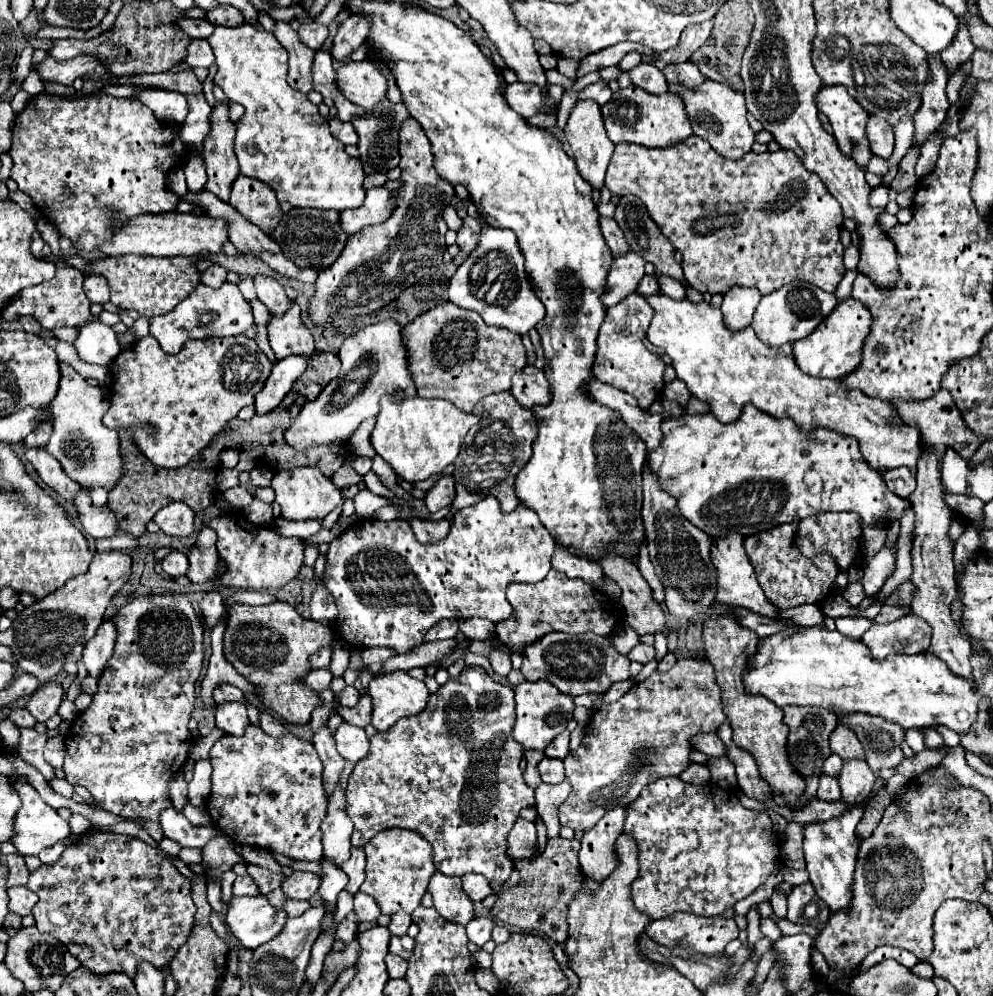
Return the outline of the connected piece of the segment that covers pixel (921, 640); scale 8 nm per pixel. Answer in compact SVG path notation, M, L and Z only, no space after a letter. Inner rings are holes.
M905 615L893 623L871 625L871 629L861 637L861 641L871 649L875 659L885 659L887 655L893 655L893 653L907 653L907 655L925 653L931 643L931 627L915 615Z

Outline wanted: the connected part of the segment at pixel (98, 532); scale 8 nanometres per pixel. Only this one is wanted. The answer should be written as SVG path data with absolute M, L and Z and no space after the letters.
M83 489L79 491L79 499L75 499L75 507L77 507L79 521L85 529L85 533L91 535L93 539L101 539L101 537L115 533L115 527L117 527L115 513L107 505L99 507L99 509L91 507L89 491L83 491Z

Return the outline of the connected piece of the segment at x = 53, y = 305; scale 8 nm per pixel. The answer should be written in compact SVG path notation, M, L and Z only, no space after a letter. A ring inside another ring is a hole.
M41 217L37 223L37 230L44 242L50 246L52 254L57 257L55 263L58 268L57 273L51 281L43 281L39 285L33 285L33 287L19 291L19 295L15 295L15 299L11 299L11 303L3 309L3 319L13 321L21 315L31 315L37 319L37 323L43 329L49 329L49 331L57 329L57 327L83 327L91 317L91 301L83 293L85 275L79 269L67 265L63 260L59 246L60 235L50 220Z

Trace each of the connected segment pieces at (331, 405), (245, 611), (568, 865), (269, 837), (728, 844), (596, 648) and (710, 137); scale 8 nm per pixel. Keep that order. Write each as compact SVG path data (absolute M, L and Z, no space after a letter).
M391 319L367 325L355 335L347 337L339 351L339 359L339 375L321 391L315 401L309 401L301 407L299 415L285 431L285 441L287 445L295 447L295 451L303 453L315 445L331 447L347 443L361 421L379 413L379 401L383 395L395 395L397 391L403 391L407 397L417 395L411 373L407 371L407 351L401 343L401 327Z
M277 601L263 607L231 603L225 621L223 653L237 673L257 687L257 699L263 707L277 713L289 725L307 725L313 709L321 707L321 697L303 683L303 677L311 671L309 657L331 643L331 627L303 619L289 603Z
M553 837L547 841L545 851L537 859L515 861L515 871L507 881L507 887L497 893L499 899L491 909L493 917L519 929L539 931L547 935L553 943L563 943L567 939L567 903L571 901L575 887L579 887L579 849L581 843L577 839Z
M249 725L243 739L223 735L213 745L211 765L213 789L207 799L207 811L215 827L229 839L241 845L257 845L297 861L321 859L319 825L327 813L327 797L321 781L323 765L311 743L291 733L269 737L261 729Z
M679 777L659 779L641 791L639 799L627 807L625 833L633 835L639 845L641 871L631 889L633 903L639 911L651 915L651 919L663 919L675 911L701 917L721 915L763 885L779 857L777 835L773 833L773 823L767 813L745 809L739 797L715 783L689 785Z
M553 631L543 635L541 639L537 639L533 645L525 647L523 651L523 665L521 665L521 673L525 675L527 681L547 681L551 685L555 685L561 693L577 697L577 695L585 695L585 693L605 693L613 683L617 681L625 681L629 679L629 659L625 655L621 655L613 643L611 637L601 637L595 633L581 633L581 635L569 635L569 633L561 633L561 631Z
M705 81L697 89L685 89L677 84L669 84L668 90L679 95L685 103L685 111L691 121L691 129L697 137L709 141L709 145L727 159L741 159L747 151L751 151L751 145L755 143L755 133L751 131L747 123L747 107L745 97L739 91L733 91L727 85Z

